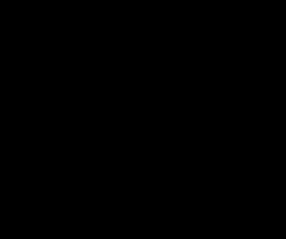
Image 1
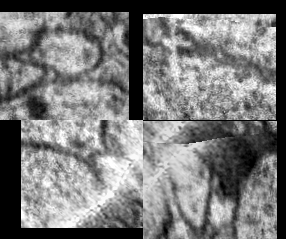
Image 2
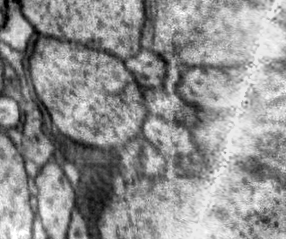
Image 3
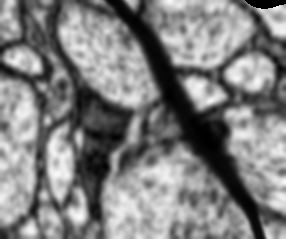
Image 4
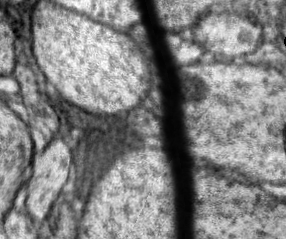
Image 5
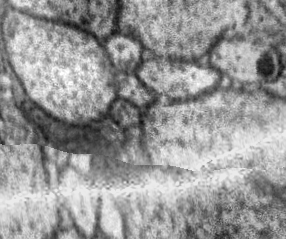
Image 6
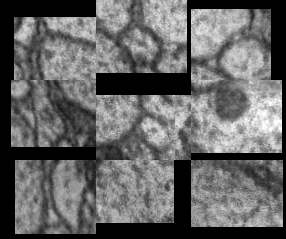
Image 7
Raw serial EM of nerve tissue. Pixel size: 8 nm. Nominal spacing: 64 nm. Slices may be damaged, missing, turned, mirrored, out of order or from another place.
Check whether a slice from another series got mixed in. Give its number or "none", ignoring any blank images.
none

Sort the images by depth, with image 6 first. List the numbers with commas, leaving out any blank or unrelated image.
6, 2, 5, 7, 3, 4

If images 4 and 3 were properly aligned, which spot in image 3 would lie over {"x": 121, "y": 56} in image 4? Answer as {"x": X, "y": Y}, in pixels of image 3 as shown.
{"x": 98, "y": 97}

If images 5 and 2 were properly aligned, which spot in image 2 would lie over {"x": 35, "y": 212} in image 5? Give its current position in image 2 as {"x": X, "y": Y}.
{"x": 197, "y": 221}

